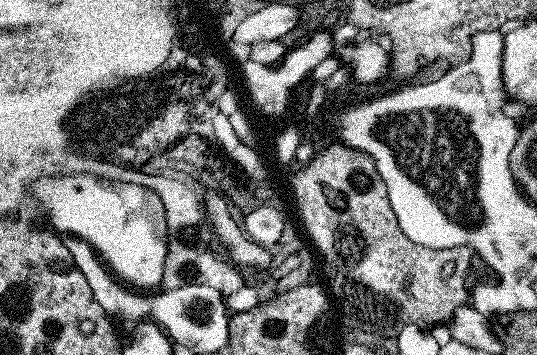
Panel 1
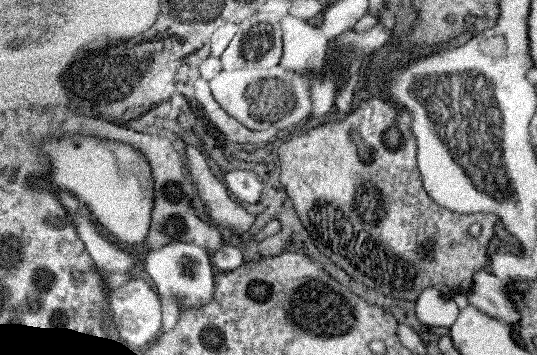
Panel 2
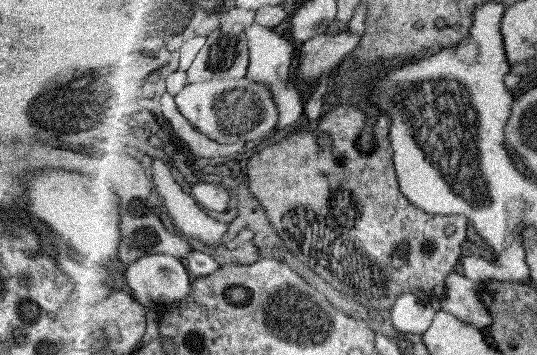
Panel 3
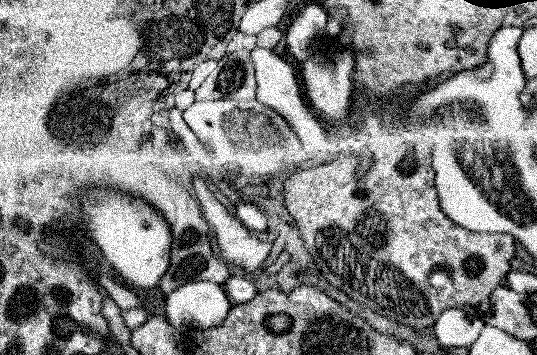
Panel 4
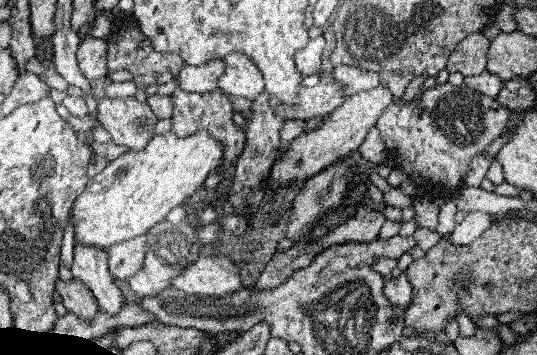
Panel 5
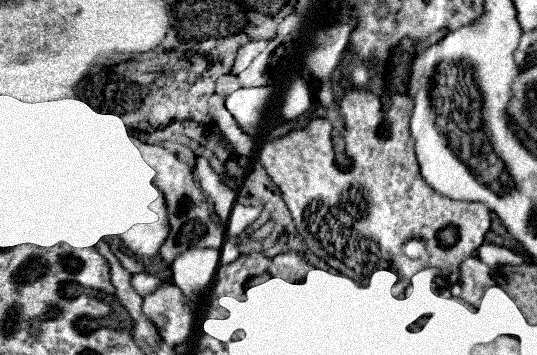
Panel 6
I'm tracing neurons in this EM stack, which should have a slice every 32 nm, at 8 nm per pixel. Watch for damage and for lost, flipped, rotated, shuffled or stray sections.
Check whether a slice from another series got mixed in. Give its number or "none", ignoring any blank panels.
5

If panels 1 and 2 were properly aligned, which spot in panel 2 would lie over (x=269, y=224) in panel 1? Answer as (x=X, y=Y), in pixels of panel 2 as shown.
(x=251, y=185)

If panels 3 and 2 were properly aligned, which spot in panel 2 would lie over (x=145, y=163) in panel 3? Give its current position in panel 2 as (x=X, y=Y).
(x=177, y=147)

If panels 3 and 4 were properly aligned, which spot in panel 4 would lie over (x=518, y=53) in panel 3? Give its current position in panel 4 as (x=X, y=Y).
(x=534, y=72)

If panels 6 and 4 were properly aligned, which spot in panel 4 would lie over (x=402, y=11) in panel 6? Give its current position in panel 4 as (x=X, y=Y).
(x=393, y=52)

